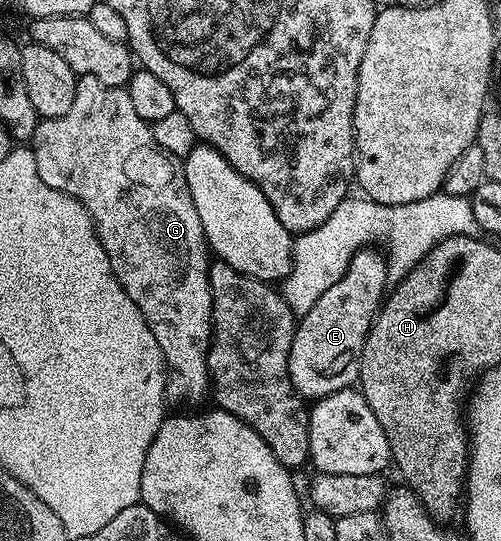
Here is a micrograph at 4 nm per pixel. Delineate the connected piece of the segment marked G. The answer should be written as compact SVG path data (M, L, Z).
M88 74L82 75L76 81L73 105L69 108L69 112L65 112L65 116L44 118L37 124L33 149L37 160L37 172L41 176L41 180L45 180L45 184L49 184L49 188L57 188L61 193L68 194L70 198L76 198L89 212L97 236L109 256L111 267L121 288L125 288L129 300L133 300L133 304L137 304L137 308L141 308L141 312L149 324L149 332L153 332L153 336L157 336L157 344L161 344L161 352L167 361L166 401L168 403L176 402L179 406L187 406L183 408L195 408L191 406L197 405L203 397L208 397L211 389L211 373L207 367L207 350L211 346L211 285L207 275L209 269L207 237L201 228L201 219L197 217L197 208L193 208L193 196L189 196L189 184L185 180L182 161L166 151L154 139L152 127L145 120L141 120L141 116L137 116L137 111L133 108L133 100L129 100L129 92L126 88L106 86L101 84L101 80Z

